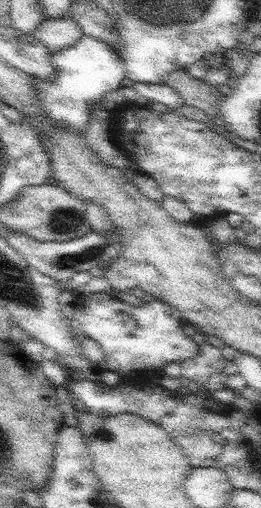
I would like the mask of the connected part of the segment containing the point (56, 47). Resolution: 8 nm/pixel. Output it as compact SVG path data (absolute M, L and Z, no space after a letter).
M57 17L57 19L45 19L35 29L35 39L41 41L53 55L61 53L63 49L69 49L81 39L81 29L71 17Z

